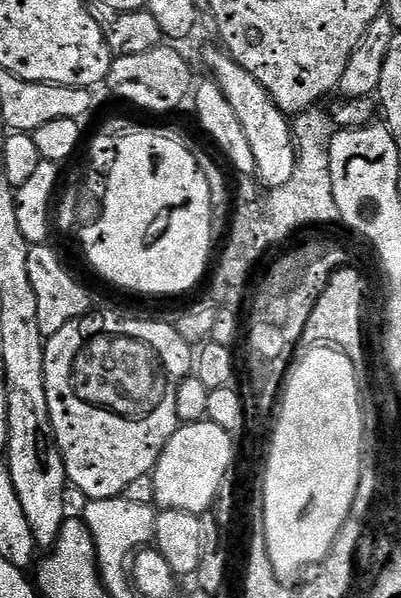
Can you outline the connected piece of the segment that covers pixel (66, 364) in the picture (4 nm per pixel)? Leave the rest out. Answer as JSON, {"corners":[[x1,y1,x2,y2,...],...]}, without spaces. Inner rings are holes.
{"corners":[[89,311,87,316,81,316,74,322,66,322,58,334,47,337,44,345,44,373,46,374,46,402,50,406,50,422,54,426,56,441,60,447,60,453,66,466,68,483,76,488,88,500,101,500,102,498,114,498,123,496,126,486,135,482,138,478,149,475,155,468,166,442,176,432,178,421,176,419,176,398,178,386,185,380,194,368,194,348,187,344,178,334,175,323,163,324,160,320,135,320,132,316,119,316,116,312]]}

